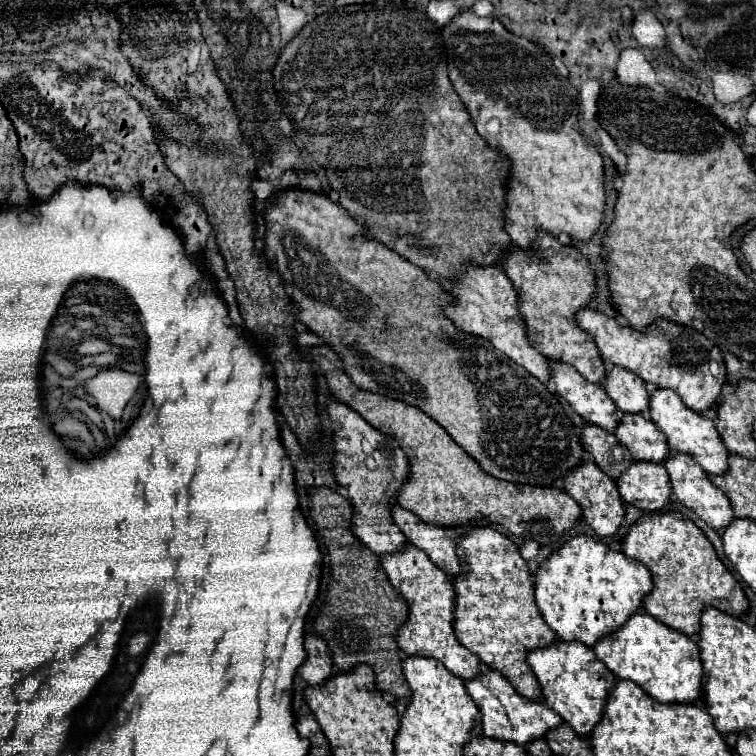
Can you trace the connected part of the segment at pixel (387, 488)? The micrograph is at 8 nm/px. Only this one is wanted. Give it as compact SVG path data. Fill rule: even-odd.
M333 402L333 432L337 482L349 490L349 500L355 506L353 532L377 556L403 550L407 546L407 538L395 526L389 508L397 504L397 492L409 478L407 454L395 438L375 430L355 410L339 402Z

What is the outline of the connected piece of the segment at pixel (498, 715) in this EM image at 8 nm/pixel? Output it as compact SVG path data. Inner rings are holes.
M489 670L483 672L481 678L467 680L465 688L483 714L483 734L489 738L507 740L525 746L537 738L543 738L549 730L555 730L563 722L561 716L557 716L547 704L531 702L521 694L517 694L515 688L497 670Z

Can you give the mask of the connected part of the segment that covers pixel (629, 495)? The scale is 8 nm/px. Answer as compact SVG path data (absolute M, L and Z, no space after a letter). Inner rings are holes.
M633 462L617 480L621 498L645 512L657 512L671 502L671 480L663 464Z

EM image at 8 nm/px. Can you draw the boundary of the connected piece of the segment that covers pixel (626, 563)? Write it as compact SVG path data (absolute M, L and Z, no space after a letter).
M575 536L557 552L551 554L549 560L541 564L541 570L535 574L535 600L545 618L545 622L557 632L561 640L577 640L585 646L593 648L595 642L619 630L633 614L643 610L643 598L653 590L651 572L637 560L627 558L623 552L611 550L607 544L591 538L591 536Z

